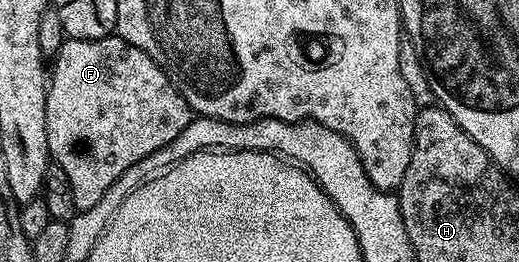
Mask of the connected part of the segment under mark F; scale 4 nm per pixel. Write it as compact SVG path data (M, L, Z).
M117 36L101 38L100 40L66 38L57 54L53 55L52 69L48 74L46 88L48 148L52 161L60 164L60 168L64 168L64 172L68 175L68 184L72 184L72 196L76 200L78 211L87 210L92 208L92 204L97 204L100 201L100 196L104 196L104 192L108 192L108 188L112 188L112 184L116 184L116 180L120 180L120 176L124 172L128 172L128 168L132 168L132 164L144 160L144 156L156 152L156 148L164 148L164 144L176 140L176 136L180 136L180 132L184 132L184 128L188 128L191 117L190 105L186 103L184 96L180 96L180 92L172 84L172 80L168 80L168 76L154 63L152 56L140 52L140 48L128 44L123 38Z

